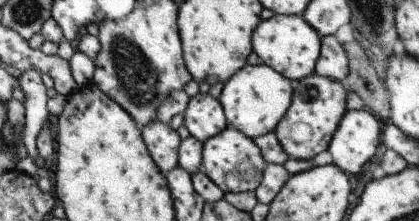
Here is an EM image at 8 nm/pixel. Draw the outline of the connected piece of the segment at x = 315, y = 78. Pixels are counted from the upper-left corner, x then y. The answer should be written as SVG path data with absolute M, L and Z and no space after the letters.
M317 74L292 82L292 102L282 120L278 123L274 135L289 159L310 160L327 151L338 125L347 111L347 89L340 81L332 81Z

